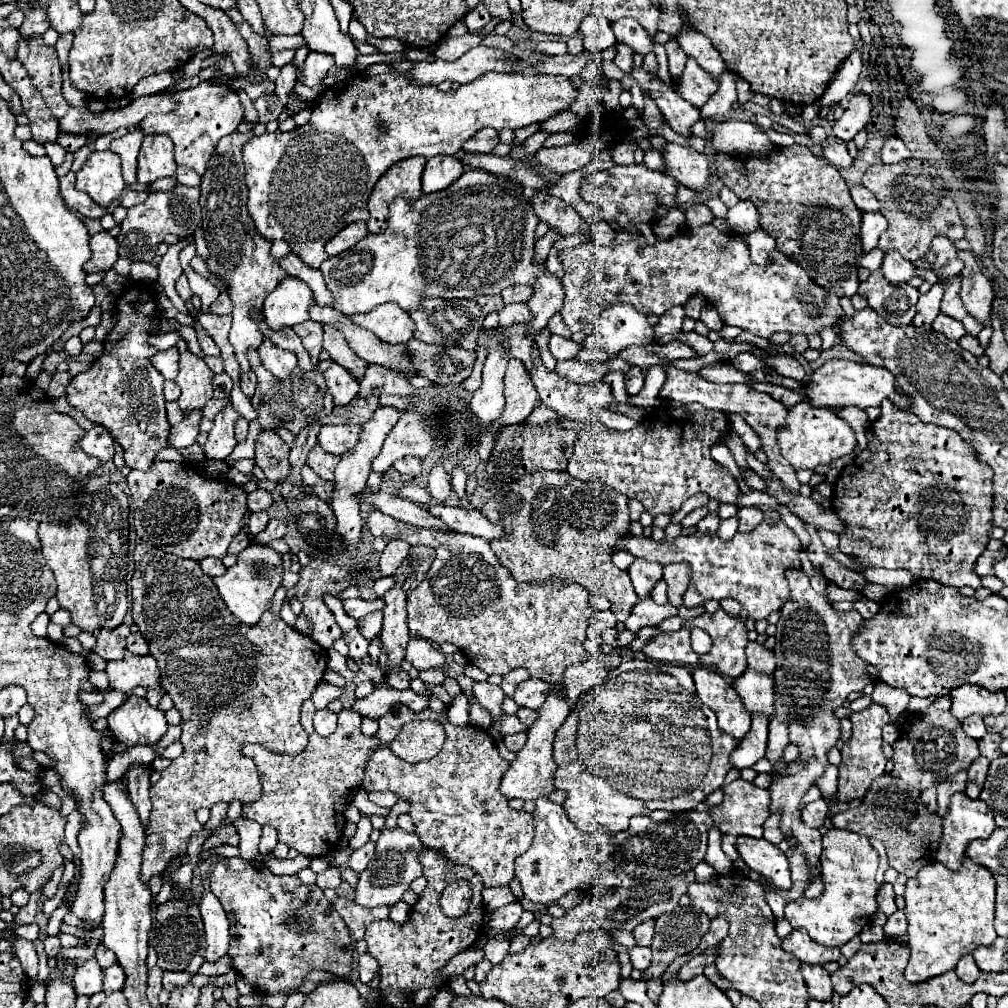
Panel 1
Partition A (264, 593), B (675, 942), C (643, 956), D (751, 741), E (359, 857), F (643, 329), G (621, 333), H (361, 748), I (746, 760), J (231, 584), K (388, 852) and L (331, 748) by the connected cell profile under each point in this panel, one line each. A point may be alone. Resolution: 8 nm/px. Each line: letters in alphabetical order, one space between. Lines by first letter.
A J
B
C
D I
E
F G
H L
K

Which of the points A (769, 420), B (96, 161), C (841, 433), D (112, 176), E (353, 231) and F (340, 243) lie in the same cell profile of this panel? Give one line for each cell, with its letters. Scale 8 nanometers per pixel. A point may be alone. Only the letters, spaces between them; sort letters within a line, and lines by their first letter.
A
B D
C
E F

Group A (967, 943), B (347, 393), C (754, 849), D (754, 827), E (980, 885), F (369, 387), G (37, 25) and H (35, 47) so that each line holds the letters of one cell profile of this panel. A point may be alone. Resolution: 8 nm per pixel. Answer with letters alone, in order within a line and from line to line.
A E
B
C
D
F
G
H

